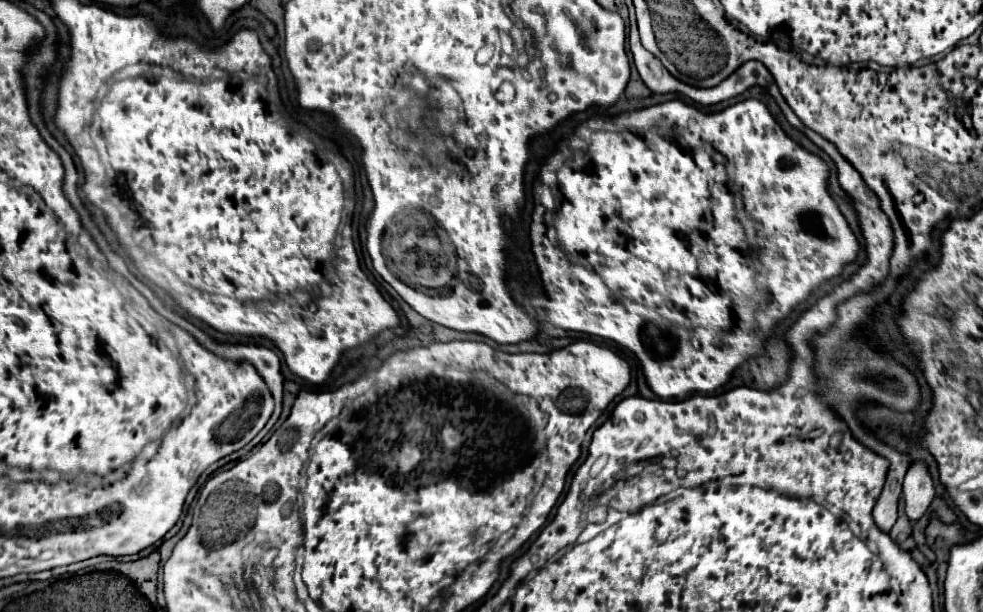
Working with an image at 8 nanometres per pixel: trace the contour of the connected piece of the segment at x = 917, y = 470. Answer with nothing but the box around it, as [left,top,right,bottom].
[903,460,935,522]

